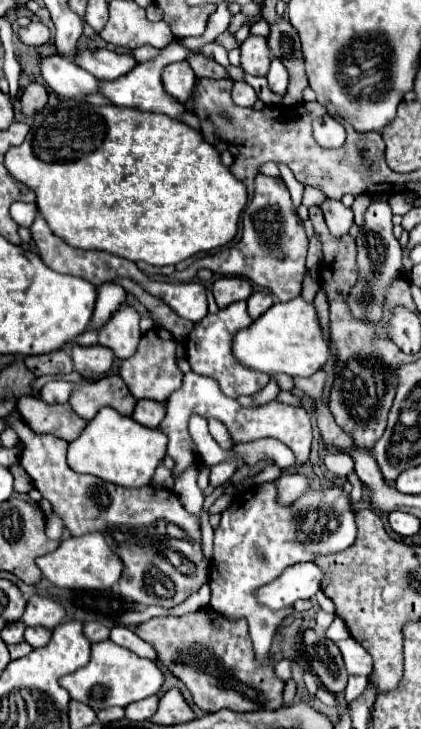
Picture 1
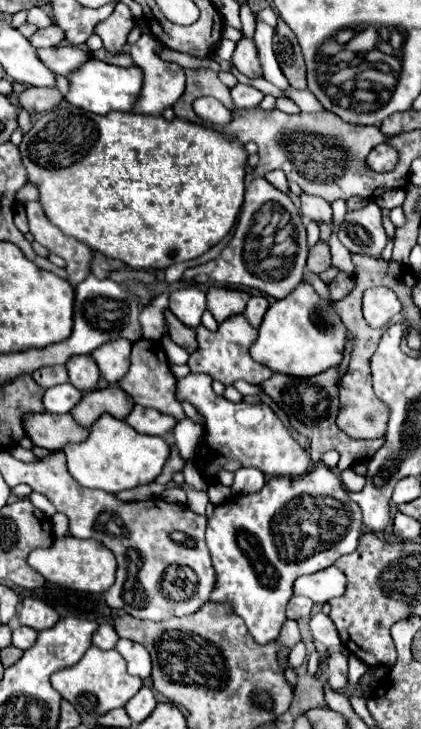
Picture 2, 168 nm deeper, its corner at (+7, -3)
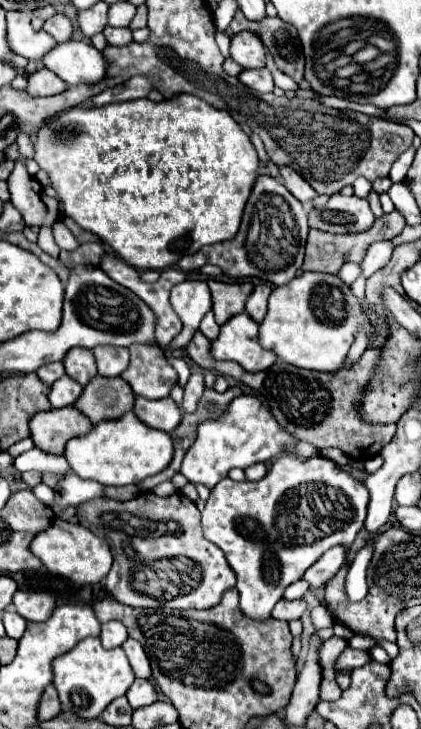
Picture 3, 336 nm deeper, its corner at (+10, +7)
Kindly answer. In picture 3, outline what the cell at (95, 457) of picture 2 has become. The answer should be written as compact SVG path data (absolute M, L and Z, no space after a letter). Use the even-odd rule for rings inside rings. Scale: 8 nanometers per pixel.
M129 411L121 419L97 423L87 435L69 439L63 455L71 471L81 479L93 479L103 485L131 485L163 471L169 465L173 457L173 441L169 433L147 427Z

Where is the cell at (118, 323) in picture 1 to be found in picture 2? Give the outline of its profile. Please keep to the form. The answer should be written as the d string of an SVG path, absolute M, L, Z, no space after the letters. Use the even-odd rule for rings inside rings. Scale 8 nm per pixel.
M116 339L112 343L106 343L104 347L98 347L92 353L92 359L96 361L96 365L100 369L100 375L110 385L116 385L128 373L128 367L130 367L130 347L132 345L128 341Z

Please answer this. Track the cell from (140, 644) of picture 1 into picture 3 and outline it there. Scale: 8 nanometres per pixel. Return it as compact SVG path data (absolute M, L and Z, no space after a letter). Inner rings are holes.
M127 637L127 641L121 645L125 655L129 657L129 663L135 671L137 677L143 677L143 679L149 679L151 677L151 665L149 665L149 659L141 647L139 641L133 641L131 637Z

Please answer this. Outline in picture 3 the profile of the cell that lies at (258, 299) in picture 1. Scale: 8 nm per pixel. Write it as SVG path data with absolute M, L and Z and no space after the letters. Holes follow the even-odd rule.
M257 285L257 287L253 289L253 293L249 295L249 299L247 299L245 311L247 311L257 323L261 323L263 317L265 317L265 313L267 313L269 293L271 293L271 287L269 287L269 285Z

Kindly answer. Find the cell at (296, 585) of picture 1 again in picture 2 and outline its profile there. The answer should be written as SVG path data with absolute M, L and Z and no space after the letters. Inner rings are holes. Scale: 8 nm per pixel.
M332 565L326 567L324 571L296 579L294 595L304 595L314 603L326 603L334 597L340 597L344 589L346 589L346 575Z

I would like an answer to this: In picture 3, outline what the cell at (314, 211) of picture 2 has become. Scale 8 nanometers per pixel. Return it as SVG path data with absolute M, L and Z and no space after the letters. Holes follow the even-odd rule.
M281 167L281 175L283 175L283 179L285 179L285 187L287 187L301 203L309 203L309 201L313 201L313 199L317 197L317 191L315 191L299 173L295 173L293 169Z

